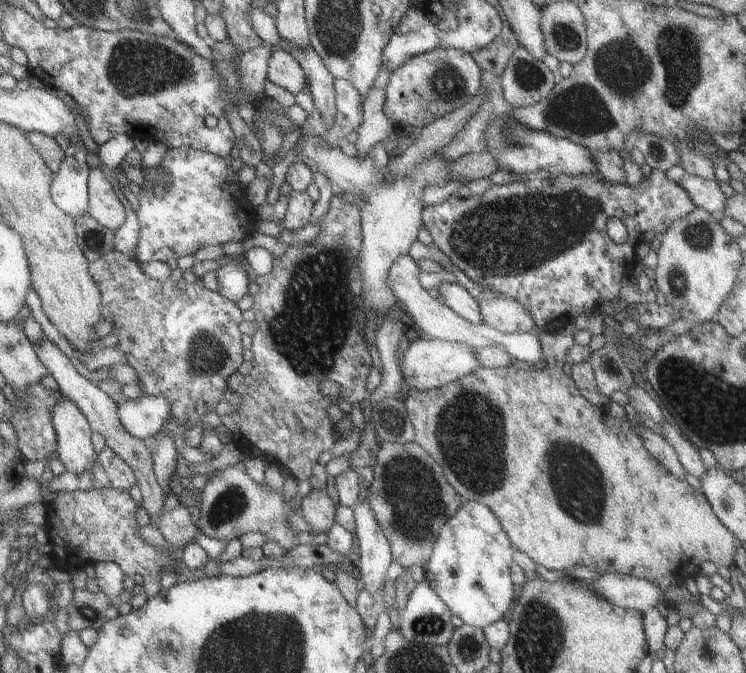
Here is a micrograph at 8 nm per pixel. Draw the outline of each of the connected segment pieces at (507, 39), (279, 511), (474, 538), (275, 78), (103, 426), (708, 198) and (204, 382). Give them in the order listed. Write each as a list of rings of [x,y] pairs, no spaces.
[[[500,15],[500,20],[502,24],[497,37],[484,48],[471,54],[472,60],[481,73],[489,72],[495,77],[499,77],[503,73],[507,60],[509,60],[518,44],[515,34],[506,24],[503,15]]]
[[[241,464],[227,466],[224,470],[211,473],[210,480],[200,491],[199,520],[196,528],[199,533],[210,539],[224,540],[226,544],[232,538],[239,538],[242,534],[252,532],[264,532],[270,541],[277,542],[284,549],[297,545],[295,533],[286,527],[285,517],[289,512],[297,513],[297,509],[291,509],[278,492],[271,492],[264,483],[255,483]]]
[[[465,500],[439,530],[431,555],[423,566],[424,581],[447,606],[451,615],[457,616],[464,624],[482,630],[506,616],[509,605],[513,604],[513,584],[509,579],[511,546],[495,516],[484,505]]]
[[[274,48],[266,65],[266,78],[291,95],[305,90],[306,77],[299,64],[286,51]]]
[[[42,335],[39,344],[32,345],[35,357],[41,362],[47,374],[57,383],[59,392],[63,397],[72,401],[77,409],[83,414],[83,417],[89,424],[90,431],[100,434],[109,448],[122,462],[125,462],[133,472],[136,485],[141,491],[141,507],[150,517],[150,524],[154,526],[154,519],[162,508],[162,500],[165,498],[160,485],[156,482],[152,463],[150,460],[150,452],[143,439],[137,439],[130,436],[124,431],[123,426],[118,420],[118,404],[110,399],[106,394],[101,392],[89,380],[85,380],[77,370],[73,367],[73,362],[53,342],[49,342]]]
[[[685,173],[677,184],[685,190],[695,207],[717,216],[722,214],[726,199],[716,180],[705,180]]]
[[[115,248],[89,263],[88,272],[100,293],[101,317],[113,320],[113,332],[119,341],[115,349],[125,354],[125,365],[135,370],[133,384],[140,382],[141,389],[147,395],[163,396],[170,405],[170,418],[188,420],[190,428],[199,424],[202,415],[213,411],[227,390],[225,380],[244,362],[238,330],[242,322],[239,308],[216,291],[206,290],[198,283],[186,284],[183,279],[172,283],[168,277],[151,280],[139,269],[131,254],[118,252]]]

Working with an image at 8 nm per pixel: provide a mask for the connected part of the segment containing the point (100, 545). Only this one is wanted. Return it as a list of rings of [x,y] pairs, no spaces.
[[[90,489],[85,491],[57,491],[51,502],[46,505],[46,522],[44,530],[47,534],[48,544],[51,547],[49,556],[54,563],[53,568],[61,572],[71,573],[74,569],[83,568],[88,563],[95,564],[98,561],[115,564],[126,577],[138,574],[143,578],[143,591],[147,597],[153,597],[161,590],[160,579],[164,573],[173,572],[176,576],[189,577],[189,579],[205,579],[219,575],[215,560],[208,561],[201,569],[192,570],[186,568],[180,561],[171,558],[171,554],[158,553],[155,548],[147,545],[139,537],[135,521],[135,502],[131,500],[128,490]]]

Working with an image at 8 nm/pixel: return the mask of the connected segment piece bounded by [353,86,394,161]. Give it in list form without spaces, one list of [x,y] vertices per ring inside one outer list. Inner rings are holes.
[[[369,86],[362,98],[361,123],[354,130],[357,133],[357,140],[355,140],[353,148],[357,151],[357,158],[355,158],[357,161],[361,161],[366,157],[375,144],[394,133],[392,125],[382,114],[383,102],[384,89]]]

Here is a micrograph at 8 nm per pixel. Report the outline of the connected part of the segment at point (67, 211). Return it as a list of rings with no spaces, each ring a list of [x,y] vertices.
[[[77,147],[69,151],[49,184],[53,205],[71,219],[84,216],[88,206],[88,172],[86,151]]]

